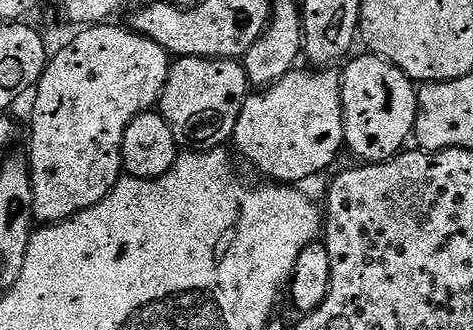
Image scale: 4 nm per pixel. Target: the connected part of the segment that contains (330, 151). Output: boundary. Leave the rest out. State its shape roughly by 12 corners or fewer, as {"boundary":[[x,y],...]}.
{"boundary":[[291,71],[246,96],[231,141],[300,185],[345,143],[340,75]]}

